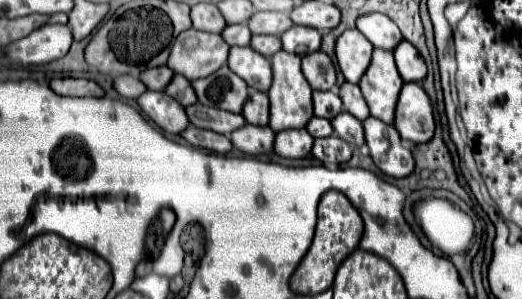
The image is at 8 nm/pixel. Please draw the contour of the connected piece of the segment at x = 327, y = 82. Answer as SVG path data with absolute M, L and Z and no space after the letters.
M315 51L303 57L303 75L317 91L329 91L337 83L337 71L331 57L323 51Z

